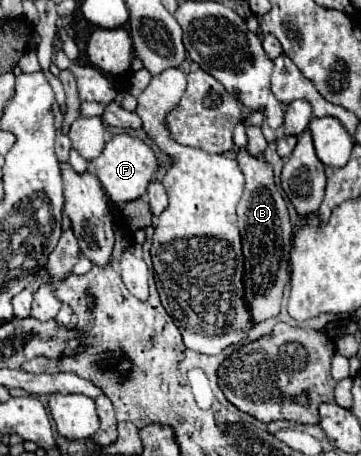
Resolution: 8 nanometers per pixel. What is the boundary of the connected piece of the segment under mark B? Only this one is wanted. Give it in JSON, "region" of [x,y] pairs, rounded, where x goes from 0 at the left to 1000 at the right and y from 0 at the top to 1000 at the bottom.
{"region":[[[681,327],[654,331],[654,353],[681,388],[676,428],[659,445],[659,498],[681,568],[681,664],[693,664],[693,682],[704,682],[704,704],[720,708],[776,686],[781,638],[803,612],[798,564],[809,546],[809,493],[792,441],[765,410],[753,362],[726,344],[693,340]]]}

